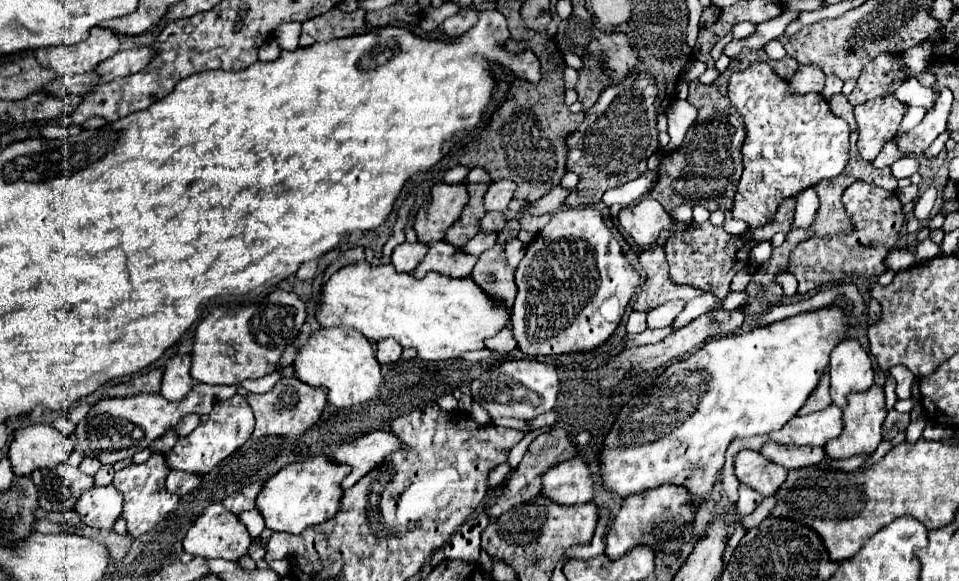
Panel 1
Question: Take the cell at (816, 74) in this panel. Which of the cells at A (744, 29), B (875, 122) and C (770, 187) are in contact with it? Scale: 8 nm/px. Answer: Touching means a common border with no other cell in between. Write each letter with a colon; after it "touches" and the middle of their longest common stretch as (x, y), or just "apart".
A: apart
B: apart
C: touches (800, 94)

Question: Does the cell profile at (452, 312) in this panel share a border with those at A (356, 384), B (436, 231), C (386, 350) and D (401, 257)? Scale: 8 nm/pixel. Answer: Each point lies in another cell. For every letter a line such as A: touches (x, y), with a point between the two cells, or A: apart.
A: touches (351, 327)
B: apart
C: touches (390, 338)
D: touches (398, 271)

